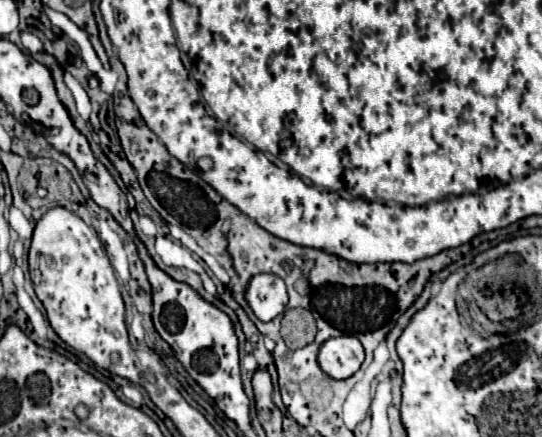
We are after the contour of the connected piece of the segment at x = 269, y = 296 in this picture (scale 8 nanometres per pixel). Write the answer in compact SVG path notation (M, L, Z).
M257 274L249 280L245 300L261 322L271 322L285 312L289 296L281 278L275 274Z

